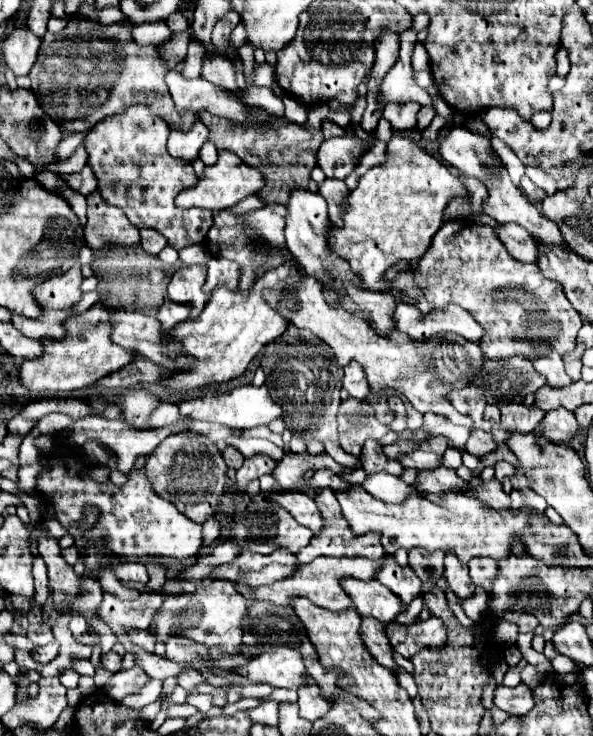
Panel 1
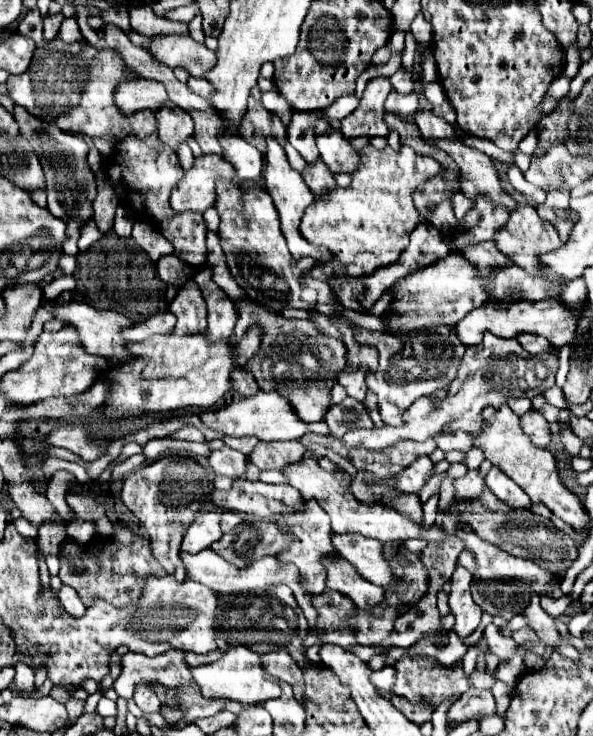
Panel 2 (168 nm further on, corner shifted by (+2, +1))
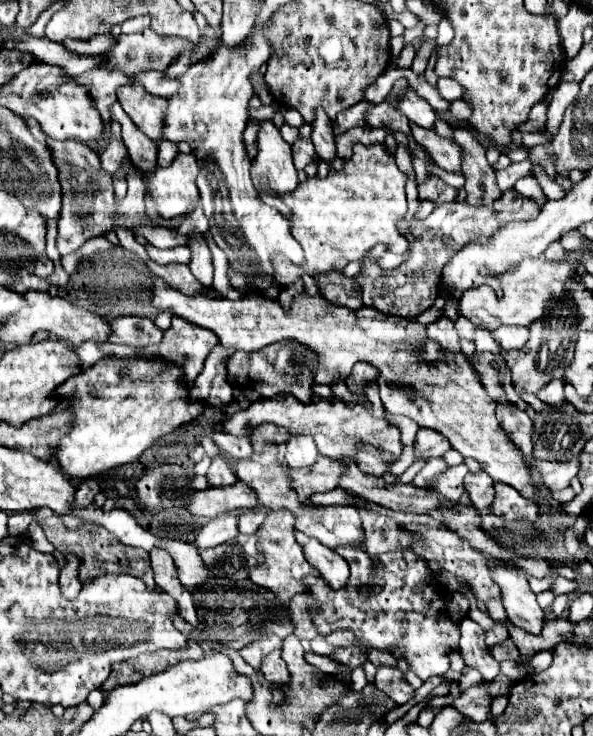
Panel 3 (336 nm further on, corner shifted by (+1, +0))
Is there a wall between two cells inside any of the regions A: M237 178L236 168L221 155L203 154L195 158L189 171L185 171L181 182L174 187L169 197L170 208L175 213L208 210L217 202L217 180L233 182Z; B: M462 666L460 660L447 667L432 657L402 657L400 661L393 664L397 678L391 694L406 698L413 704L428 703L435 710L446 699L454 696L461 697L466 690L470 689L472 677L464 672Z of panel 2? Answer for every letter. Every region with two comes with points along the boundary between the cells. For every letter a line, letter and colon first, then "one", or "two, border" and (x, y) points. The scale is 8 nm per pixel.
A: one
B: one

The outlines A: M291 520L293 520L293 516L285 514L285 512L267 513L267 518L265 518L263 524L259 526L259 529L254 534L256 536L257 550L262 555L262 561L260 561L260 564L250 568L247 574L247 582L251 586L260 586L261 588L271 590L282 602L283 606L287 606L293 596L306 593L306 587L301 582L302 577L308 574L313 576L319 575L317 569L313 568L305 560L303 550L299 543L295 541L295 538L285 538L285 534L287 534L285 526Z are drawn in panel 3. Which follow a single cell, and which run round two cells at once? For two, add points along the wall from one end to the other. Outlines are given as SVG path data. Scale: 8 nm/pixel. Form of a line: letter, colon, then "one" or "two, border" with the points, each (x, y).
A: one

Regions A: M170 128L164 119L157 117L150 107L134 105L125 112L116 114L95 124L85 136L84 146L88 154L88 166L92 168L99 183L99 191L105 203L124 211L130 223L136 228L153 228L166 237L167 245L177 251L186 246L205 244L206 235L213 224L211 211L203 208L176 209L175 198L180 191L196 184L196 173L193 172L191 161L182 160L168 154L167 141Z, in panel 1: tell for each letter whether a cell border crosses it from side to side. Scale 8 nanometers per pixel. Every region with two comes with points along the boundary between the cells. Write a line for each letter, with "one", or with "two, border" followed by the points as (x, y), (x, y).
A: one

